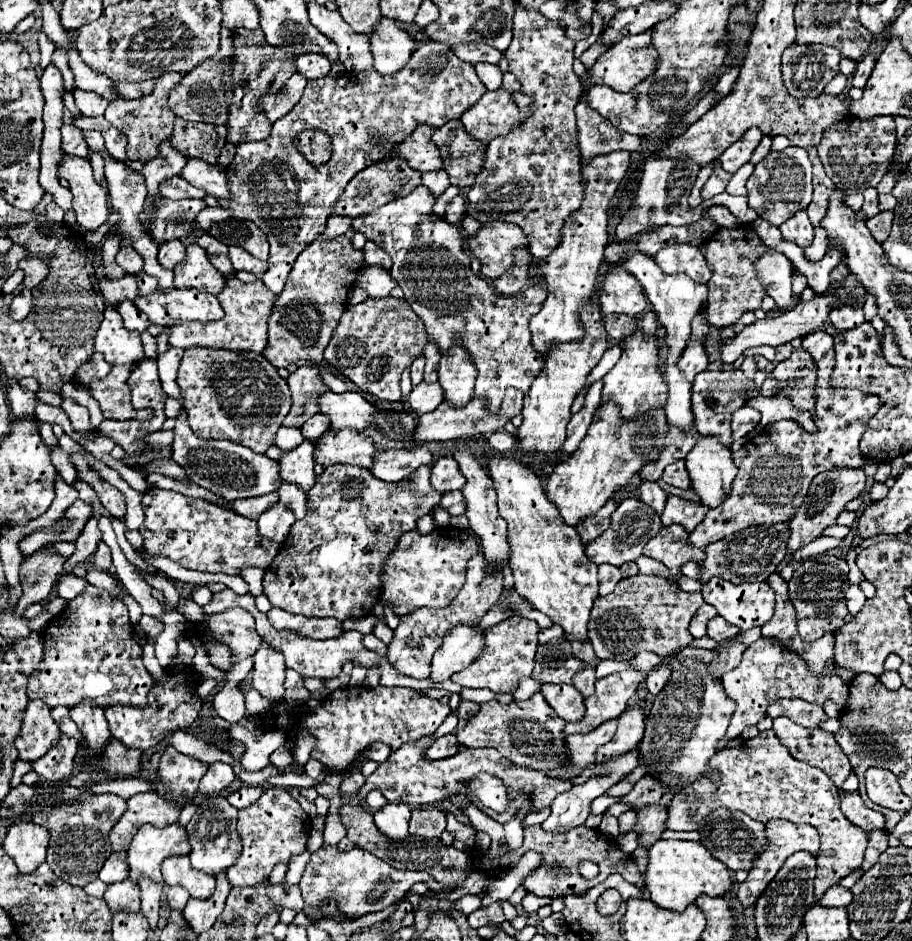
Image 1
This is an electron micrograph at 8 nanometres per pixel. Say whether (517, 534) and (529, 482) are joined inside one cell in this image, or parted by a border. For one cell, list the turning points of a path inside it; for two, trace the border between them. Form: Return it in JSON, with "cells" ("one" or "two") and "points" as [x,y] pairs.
{"cells":"one","points":[[529,521]]}

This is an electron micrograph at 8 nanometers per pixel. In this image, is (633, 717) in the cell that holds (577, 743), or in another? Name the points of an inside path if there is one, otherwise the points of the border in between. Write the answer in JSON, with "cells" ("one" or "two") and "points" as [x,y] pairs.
{"cells":"two","points":[[596,764],[595,761],[598,748],[612,740],[614,734],[616,733],[618,719]]}

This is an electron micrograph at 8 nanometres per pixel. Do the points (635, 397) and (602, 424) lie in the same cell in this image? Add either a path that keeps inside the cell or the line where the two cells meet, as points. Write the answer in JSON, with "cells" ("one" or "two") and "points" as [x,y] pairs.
{"cells":"two","points":[[601,401],[615,401],[620,409],[623,421],[634,420],[639,413],[648,413],[648,410],[664,407]]}

